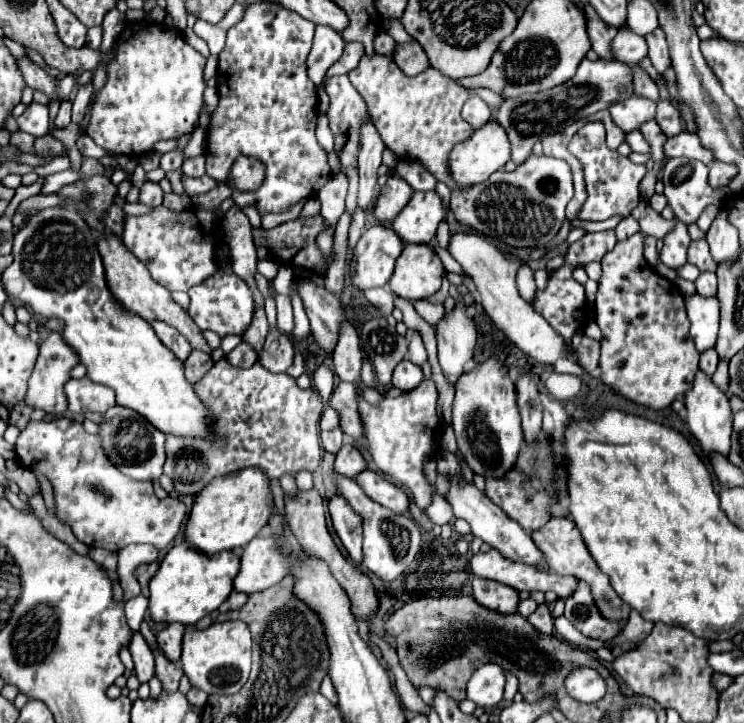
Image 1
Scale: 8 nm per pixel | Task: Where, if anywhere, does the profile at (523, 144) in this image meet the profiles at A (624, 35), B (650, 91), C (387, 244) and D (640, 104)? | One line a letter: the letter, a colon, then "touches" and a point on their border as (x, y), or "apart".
A: touches (624, 63)
B: touches (633, 80)
C: apart
D: touches (621, 101)

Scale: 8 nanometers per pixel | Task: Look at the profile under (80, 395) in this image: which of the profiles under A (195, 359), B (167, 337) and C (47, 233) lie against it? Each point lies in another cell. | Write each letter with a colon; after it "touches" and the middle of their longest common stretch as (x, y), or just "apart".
A: apart
B: apart
C: touches (104, 385)

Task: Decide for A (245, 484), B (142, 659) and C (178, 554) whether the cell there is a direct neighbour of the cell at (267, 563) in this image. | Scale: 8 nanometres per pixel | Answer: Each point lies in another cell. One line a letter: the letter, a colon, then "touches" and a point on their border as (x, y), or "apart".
A: touches (252, 539)
B: apart
C: touches (236, 574)

